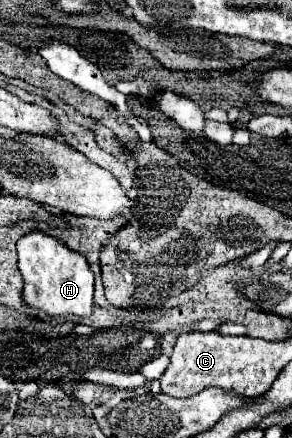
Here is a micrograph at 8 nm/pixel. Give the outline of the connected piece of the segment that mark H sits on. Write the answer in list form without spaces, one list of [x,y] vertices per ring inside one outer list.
[[[38,231],[24,235],[16,243],[16,249],[18,249],[18,269],[24,279],[22,301],[28,307],[40,309],[50,317],[60,317],[60,315],[88,317],[92,315],[94,277],[92,277],[88,261],[80,253],[70,251],[58,239],[38,233]]]

